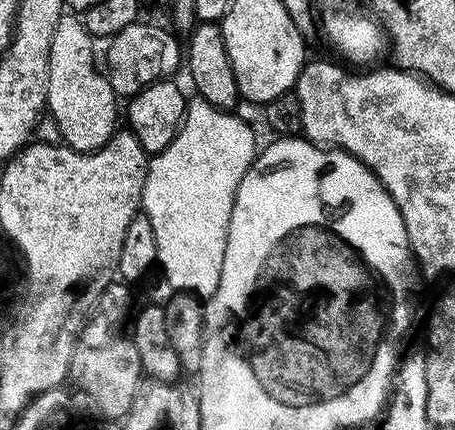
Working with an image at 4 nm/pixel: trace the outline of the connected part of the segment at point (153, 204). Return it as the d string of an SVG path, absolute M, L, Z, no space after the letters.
M198 97L188 98L183 123L173 141L163 151L154 152L147 165L141 211L146 215L149 225L153 225L153 237L157 237L158 270L163 270L168 285L176 287L179 293L211 297L221 281L221 265L225 261L233 201L257 154L254 129L235 113L231 109L214 107L209 101Z

